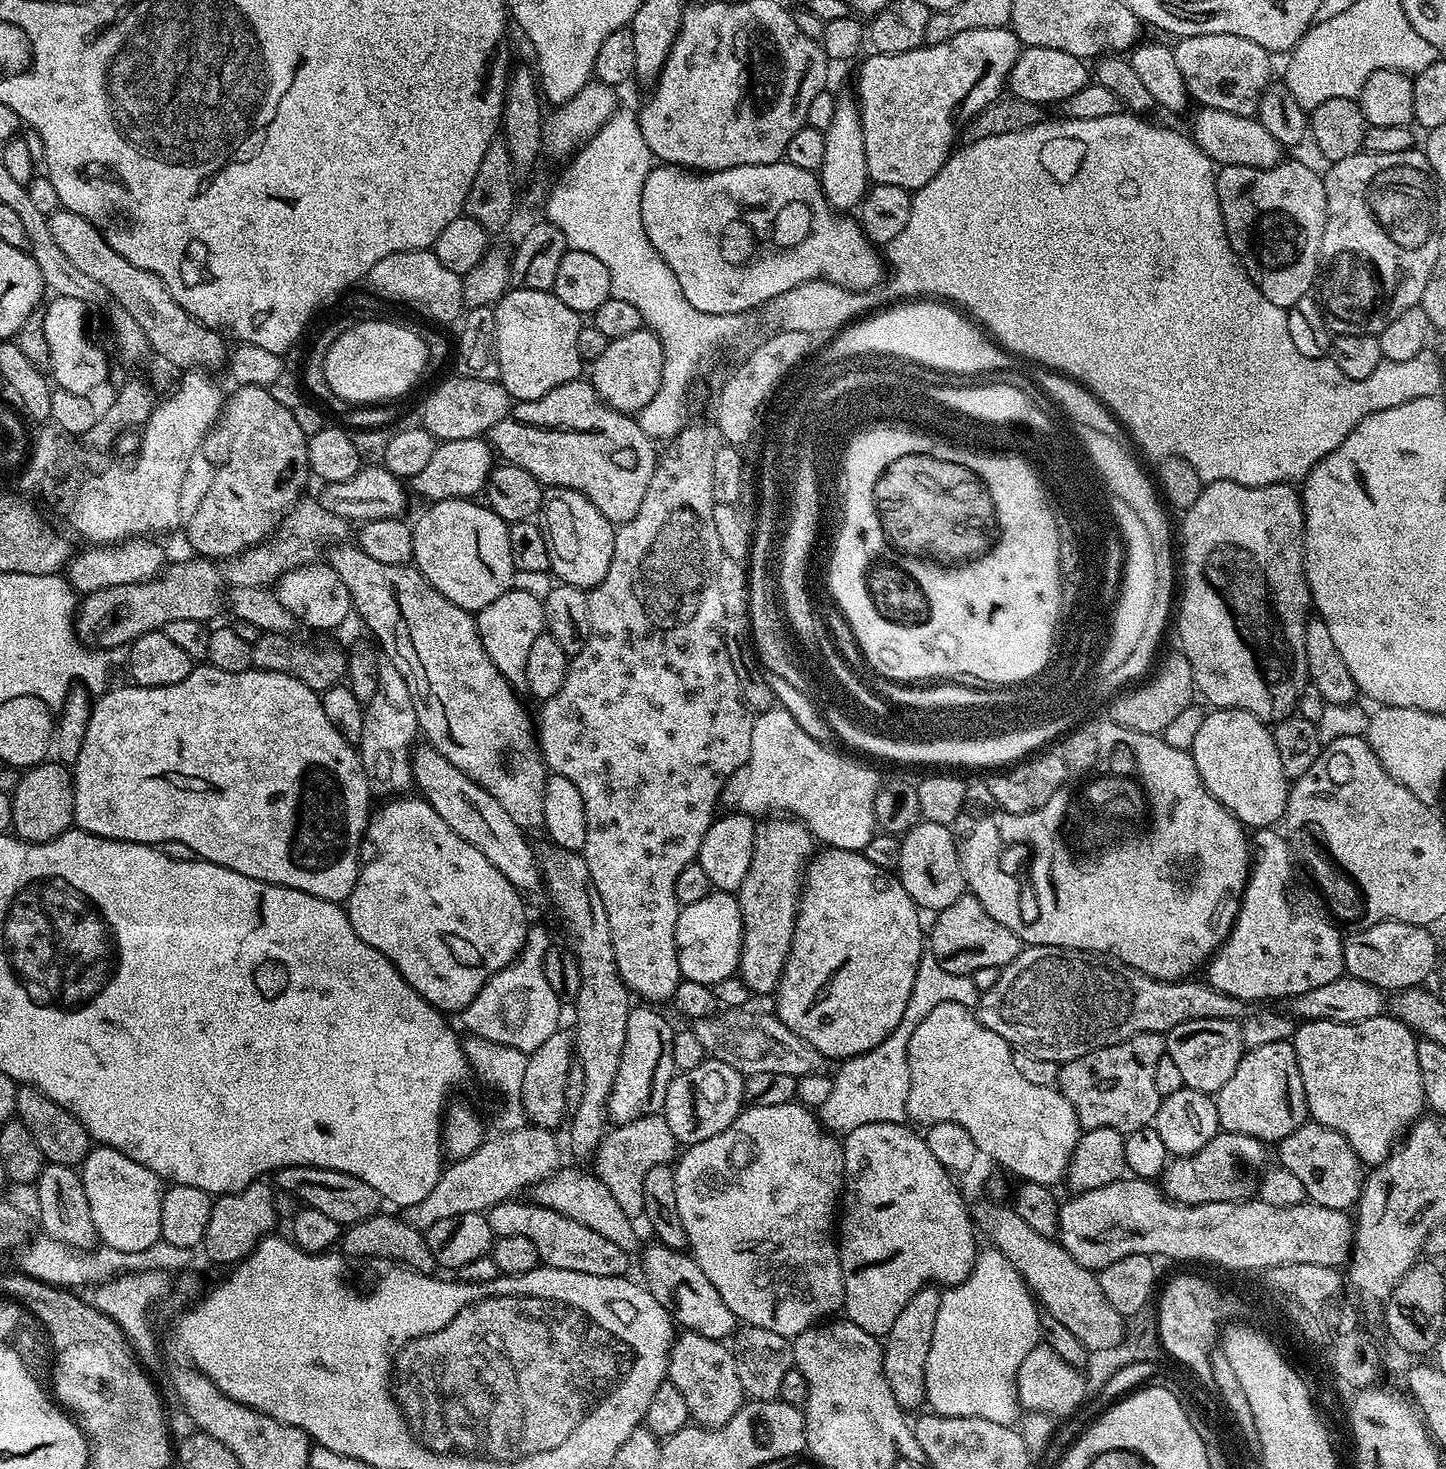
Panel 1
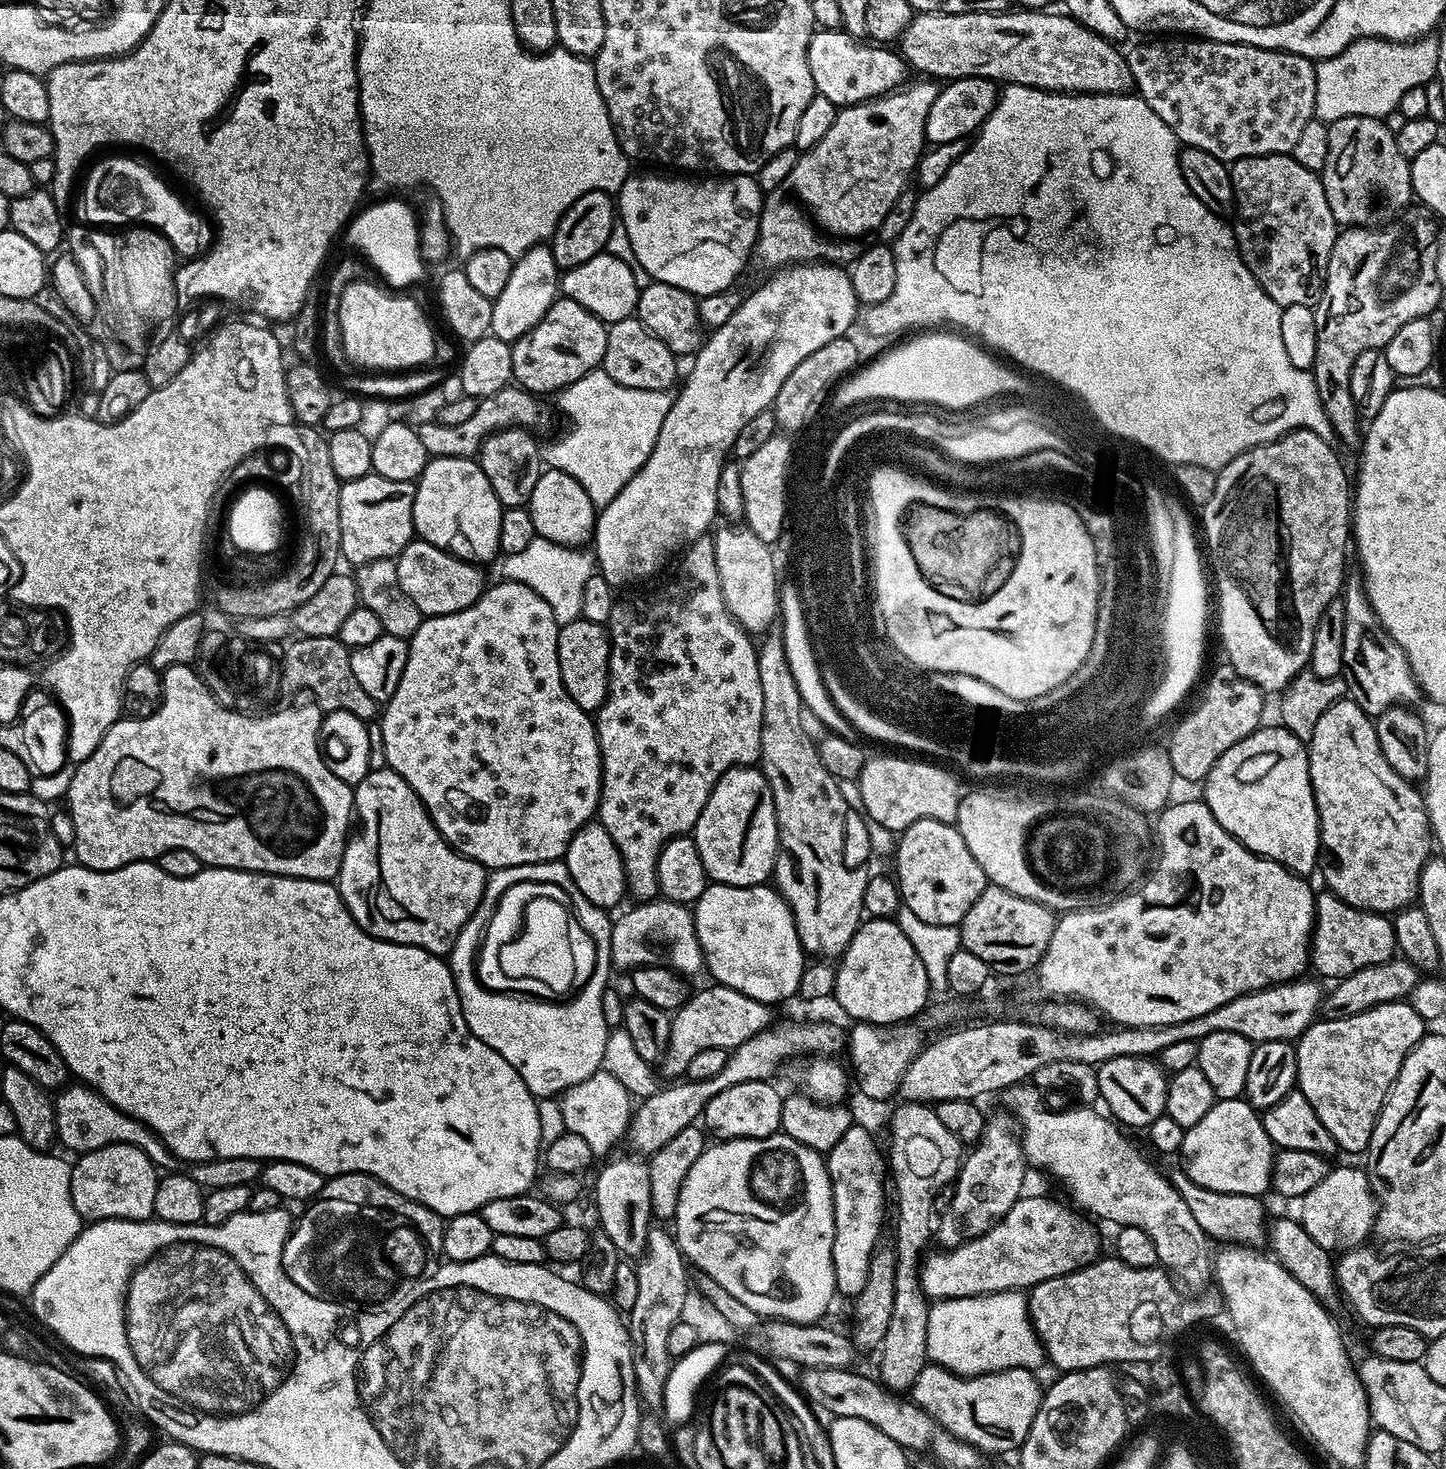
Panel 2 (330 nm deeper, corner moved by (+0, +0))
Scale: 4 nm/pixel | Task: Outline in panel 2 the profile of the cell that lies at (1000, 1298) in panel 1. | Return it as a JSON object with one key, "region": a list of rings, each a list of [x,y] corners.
{"region":[[[1017,1290],[935,1301],[929,1310],[927,1359],[967,1378],[984,1376],[987,1372],[1007,1372],[1009,1368],[1036,1370],[1046,1357],[1028,1318],[1025,1293]]]}

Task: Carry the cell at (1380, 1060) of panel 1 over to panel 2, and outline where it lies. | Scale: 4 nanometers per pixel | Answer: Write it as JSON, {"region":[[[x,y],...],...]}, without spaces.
{"region":[[[1411,1003],[1379,1004],[1362,1014],[1337,1020],[1317,1019],[1295,1041],[1296,1084],[1318,1116],[1318,1122],[1334,1138],[1337,1149],[1363,1153],[1368,1147],[1376,1119],[1387,1098],[1392,1083],[1402,1070],[1406,1054],[1426,1034],[1426,1021],[1412,1009]]]}

